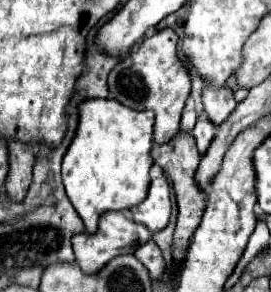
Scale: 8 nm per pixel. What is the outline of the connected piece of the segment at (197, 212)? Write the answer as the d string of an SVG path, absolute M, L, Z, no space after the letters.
M179 132L173 140L169 140L167 144L155 144L151 150L151 158L155 160L155 164L159 164L163 168L163 172L171 178L173 182L173 190L175 190L175 198L177 198L177 206L179 206L179 218L177 218L177 228L173 234L173 258L175 260L185 260L189 242L193 238L193 232L199 226L199 220L203 216L203 208L207 204L207 192L203 188L197 186L195 182L195 172L199 166L199 152L193 140L193 134L185 134Z

